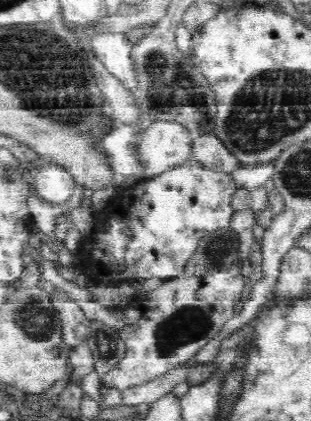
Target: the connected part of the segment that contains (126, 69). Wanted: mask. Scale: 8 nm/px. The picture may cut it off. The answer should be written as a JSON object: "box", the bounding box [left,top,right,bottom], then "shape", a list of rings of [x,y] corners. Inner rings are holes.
{"box":[94,32,138,98],"shape":[[[94,32],[94,53],[98,60],[124,85],[126,91],[135,98],[138,90],[136,63],[132,57],[134,44],[130,43],[125,33]]]}

